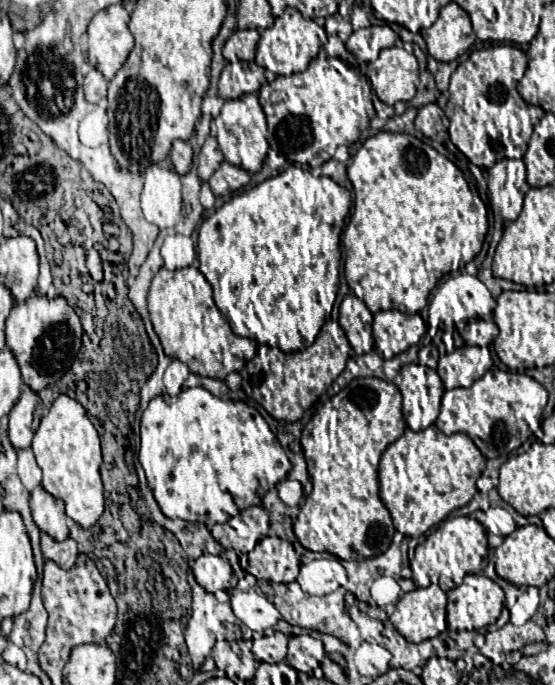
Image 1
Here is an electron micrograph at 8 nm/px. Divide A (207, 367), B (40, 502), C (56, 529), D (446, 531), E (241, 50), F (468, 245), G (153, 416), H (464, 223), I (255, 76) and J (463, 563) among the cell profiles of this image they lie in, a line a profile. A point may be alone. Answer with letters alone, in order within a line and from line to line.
A
B C
D J
E
F H
G
I

